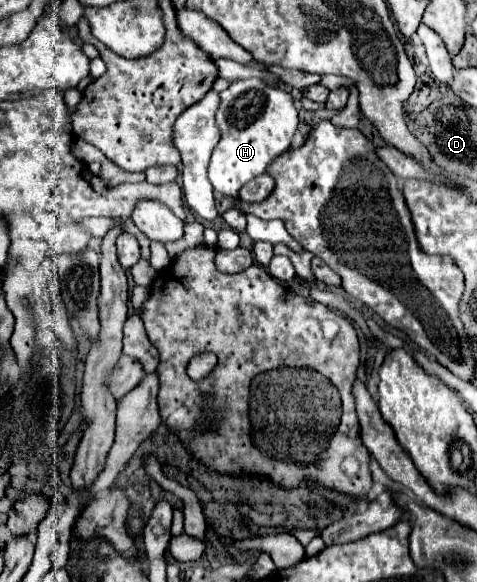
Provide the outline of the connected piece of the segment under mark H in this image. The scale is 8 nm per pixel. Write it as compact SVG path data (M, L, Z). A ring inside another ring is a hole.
M260 79L234 81L220 93L216 125L220 129L220 141L212 151L208 179L216 193L238 199L244 183L262 175L272 159L288 151L298 127L298 111L292 95L280 87L272 87Z

